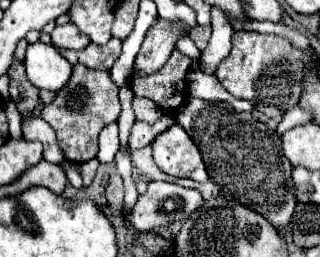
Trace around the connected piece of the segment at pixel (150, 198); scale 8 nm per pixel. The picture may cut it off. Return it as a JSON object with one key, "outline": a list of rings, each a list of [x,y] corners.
{"outline":[[[148,183],[146,195],[140,195],[132,209],[132,225],[140,231],[152,231],[190,217],[202,207],[204,197],[196,189],[172,183]]]}

